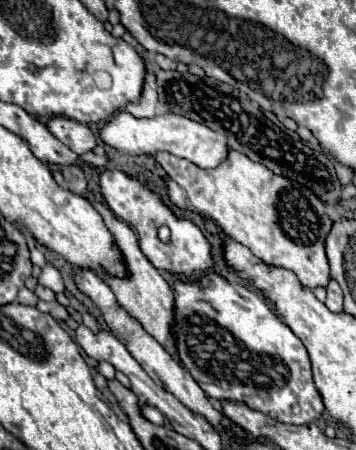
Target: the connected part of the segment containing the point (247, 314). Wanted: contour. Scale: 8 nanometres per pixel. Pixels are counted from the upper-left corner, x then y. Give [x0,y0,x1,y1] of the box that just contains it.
[173,271,325,425]

